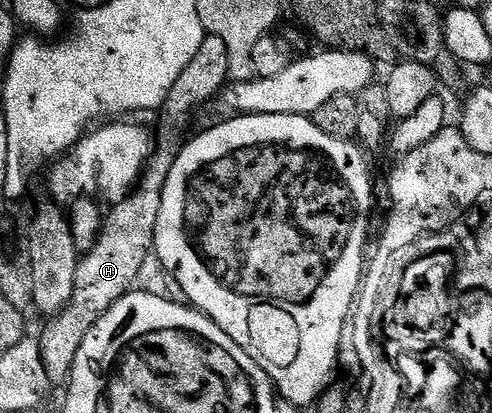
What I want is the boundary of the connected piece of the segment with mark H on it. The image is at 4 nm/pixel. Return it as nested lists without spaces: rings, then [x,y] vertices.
[[[204,34],[201,49],[197,49],[193,61],[185,65],[181,77],[177,77],[173,89],[169,89],[169,97],[165,97],[163,102],[161,116],[171,127],[157,135],[157,142],[138,176],[137,185],[132,186],[120,203],[110,208],[108,215],[106,212],[95,242],[86,248],[77,265],[73,297],[67,302],[67,307],[44,322],[47,324],[43,327],[43,336],[38,336],[37,342],[44,373],[52,384],[63,385],[70,380],[77,349],[81,349],[81,341],[85,341],[89,329],[93,329],[96,321],[136,286],[135,278],[142,273],[147,254],[150,256],[155,246],[157,213],[161,209],[165,181],[181,150],[181,138],[175,127],[185,126],[187,118],[206,99],[214,100],[227,86],[229,74],[229,53],[225,50],[225,41],[216,35]]]

